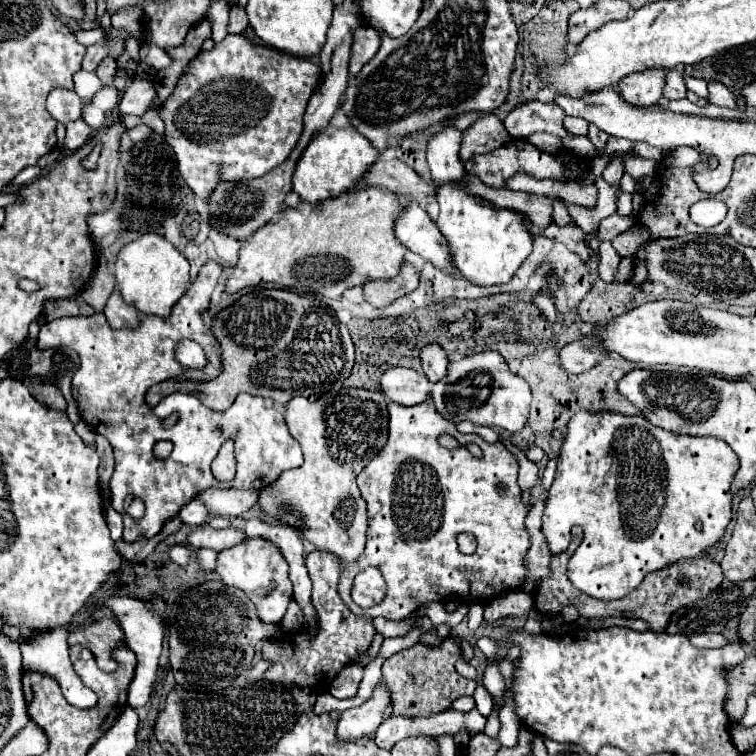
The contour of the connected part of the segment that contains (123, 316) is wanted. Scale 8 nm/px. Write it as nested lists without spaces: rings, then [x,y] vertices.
[[[111,293],[107,305],[105,305],[105,317],[107,317],[107,323],[113,327],[113,329],[133,329],[139,325],[139,317],[137,317],[137,309],[133,309],[131,305],[127,305],[121,297],[121,293]]]

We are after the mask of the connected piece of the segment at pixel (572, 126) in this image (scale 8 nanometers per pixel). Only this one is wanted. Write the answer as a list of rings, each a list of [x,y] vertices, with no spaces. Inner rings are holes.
[[[565,117],[565,129],[573,135],[585,135],[587,133],[587,121],[579,117]]]

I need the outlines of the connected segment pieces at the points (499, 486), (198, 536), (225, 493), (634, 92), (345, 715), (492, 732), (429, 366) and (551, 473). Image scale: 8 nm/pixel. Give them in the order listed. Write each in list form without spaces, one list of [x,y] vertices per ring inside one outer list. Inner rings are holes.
[[[431,397],[419,405],[403,407],[389,403],[389,441],[381,453],[357,475],[357,485],[361,497],[367,503],[367,543],[361,557],[345,565],[339,575],[339,597],[347,607],[357,615],[367,617],[387,617],[387,619],[405,619],[415,609],[427,605],[431,597],[439,601],[455,599],[461,603],[489,603],[505,593],[519,591],[521,579],[525,579],[525,555],[531,547],[529,533],[525,527],[525,517],[529,507],[521,501],[521,489],[517,485],[517,459],[501,443],[487,443],[479,435],[463,435],[451,425],[451,421],[439,417]],[[441,433],[449,433],[459,441],[455,451],[445,449],[437,443]],[[477,443],[483,451],[483,457],[475,457],[467,445]],[[459,533],[473,533],[477,537],[477,549],[473,555],[463,555],[457,549]],[[377,567],[387,581],[387,597],[369,609],[363,609],[351,601],[351,585],[359,569]]]
[[[201,525],[187,533],[187,543],[191,547],[209,547],[215,551],[229,549],[243,541],[245,535],[239,529],[213,529],[211,525]]]
[[[205,489],[199,499],[211,509],[213,515],[239,517],[247,513],[259,499],[259,491],[253,489]]]
[[[647,69],[647,73],[633,73],[619,81],[619,93],[625,101],[631,101],[641,107],[653,107],[665,85],[665,69]]]
[[[377,685],[373,695],[363,705],[341,713],[337,737],[343,741],[355,741],[365,735],[375,735],[383,717],[389,713],[389,705],[391,693],[387,693],[385,685]]]
[[[492,710],[487,718],[487,724],[484,733],[493,738],[497,736],[500,729],[499,712]]]
[[[429,343],[421,349],[421,365],[423,373],[431,383],[437,383],[445,377],[447,373],[447,353],[441,349],[439,343]]]
[[[551,459],[551,461],[547,461],[547,467],[543,469],[543,475],[541,475],[541,489],[549,489],[551,487],[551,483],[553,483],[553,477],[555,477],[555,467],[557,467],[557,459]]]

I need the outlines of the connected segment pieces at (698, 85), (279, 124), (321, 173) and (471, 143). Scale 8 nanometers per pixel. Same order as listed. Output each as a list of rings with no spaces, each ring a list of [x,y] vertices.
[[[683,75],[683,79],[685,79],[685,85],[687,85],[687,89],[689,89],[689,91],[697,93],[699,97],[709,97],[709,91],[707,91],[707,83],[705,83],[703,79],[687,77],[687,75]]]
[[[227,35],[223,41],[215,43],[215,47],[211,51],[205,51],[205,53],[199,53],[199,57],[195,57],[195,61],[189,63],[189,67],[185,69],[181,81],[177,83],[175,91],[171,93],[171,97],[165,101],[163,109],[161,109],[161,119],[165,123],[165,139],[167,143],[173,147],[175,155],[177,155],[177,167],[179,167],[179,173],[183,175],[185,183],[193,189],[193,193],[197,197],[201,197],[203,201],[209,199],[209,195],[215,191],[215,187],[221,183],[221,181],[245,181],[245,179],[255,179],[255,177],[261,177],[263,173],[271,171],[273,167],[281,165],[287,155],[291,153],[291,149],[295,147],[299,135],[301,135],[301,129],[303,129],[303,113],[305,113],[305,107],[309,103],[309,97],[317,85],[321,77],[321,69],[317,63],[305,59],[305,57],[291,57],[287,53],[279,53],[277,49],[271,49],[271,47],[265,47],[265,45],[251,45],[243,35]]]
[[[353,127],[349,129],[327,129],[313,137],[305,153],[301,155],[295,175],[293,175],[293,191],[307,201],[309,205],[317,205],[319,201],[339,197],[347,191],[355,191],[359,181],[365,177],[369,167],[377,161],[379,151]]]
[[[487,115],[483,119],[477,119],[469,129],[463,131],[459,159],[465,163],[473,155],[489,153],[509,141],[511,141],[511,137],[505,131],[503,121],[497,115]]]

